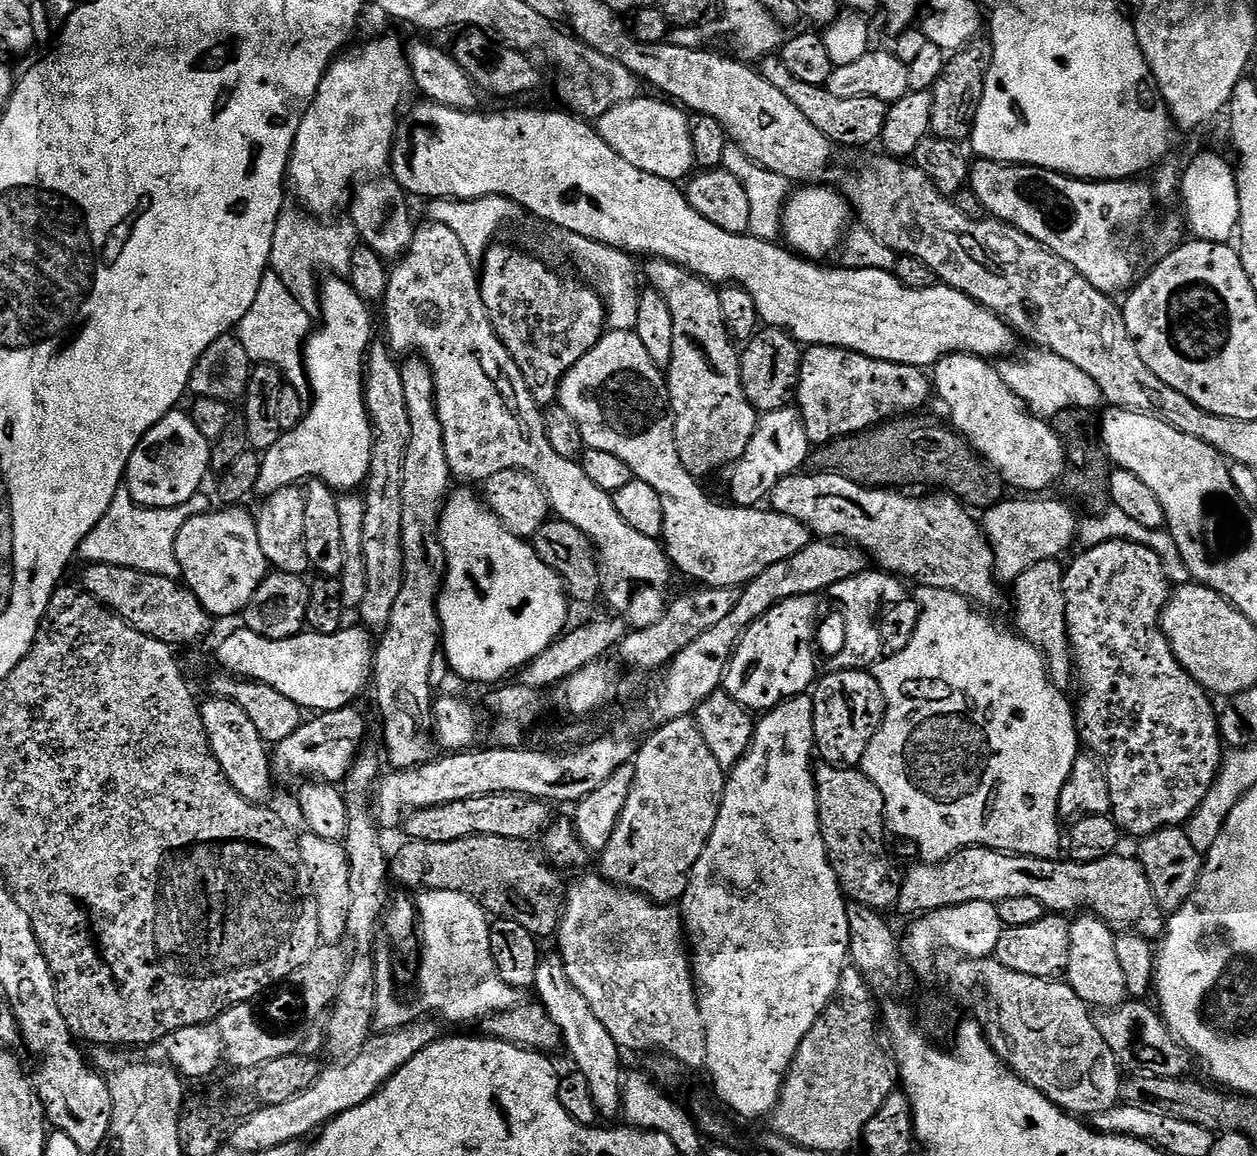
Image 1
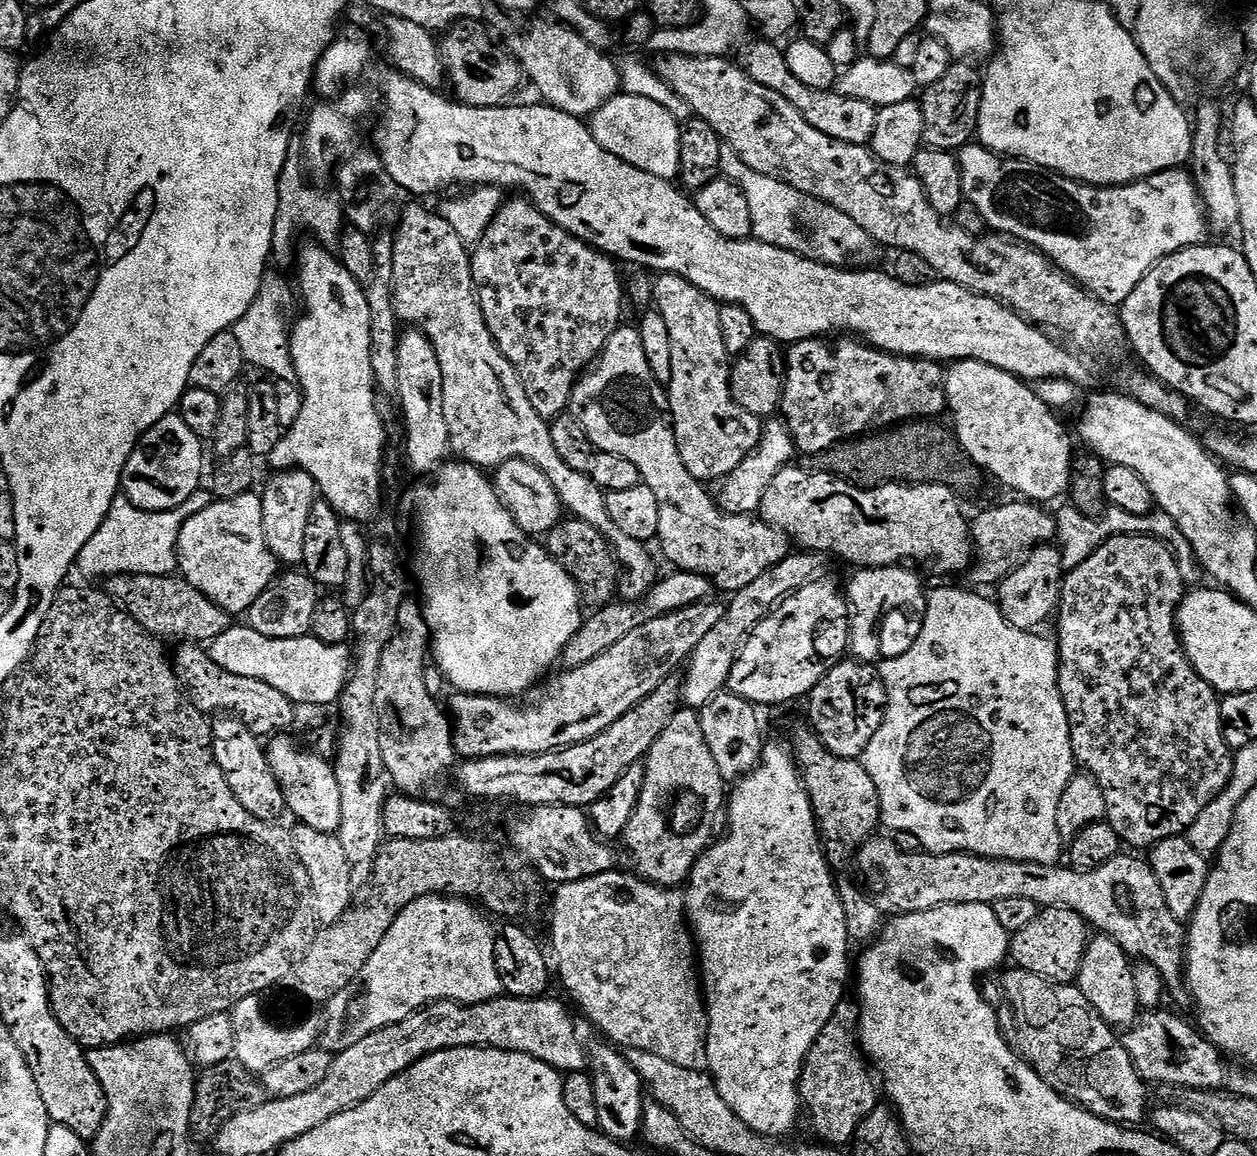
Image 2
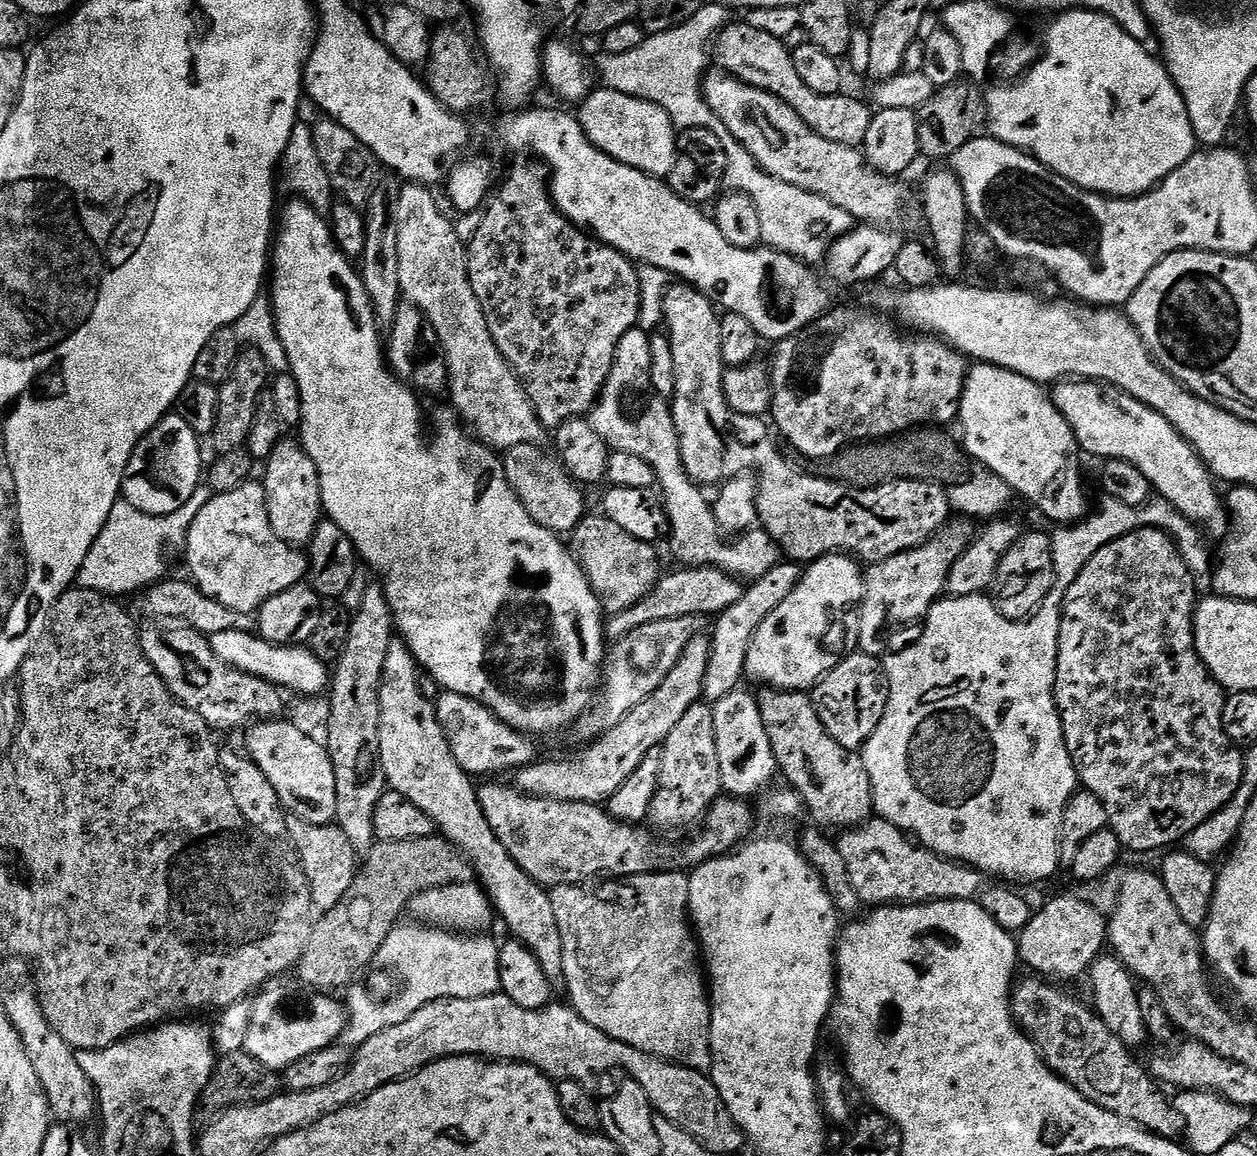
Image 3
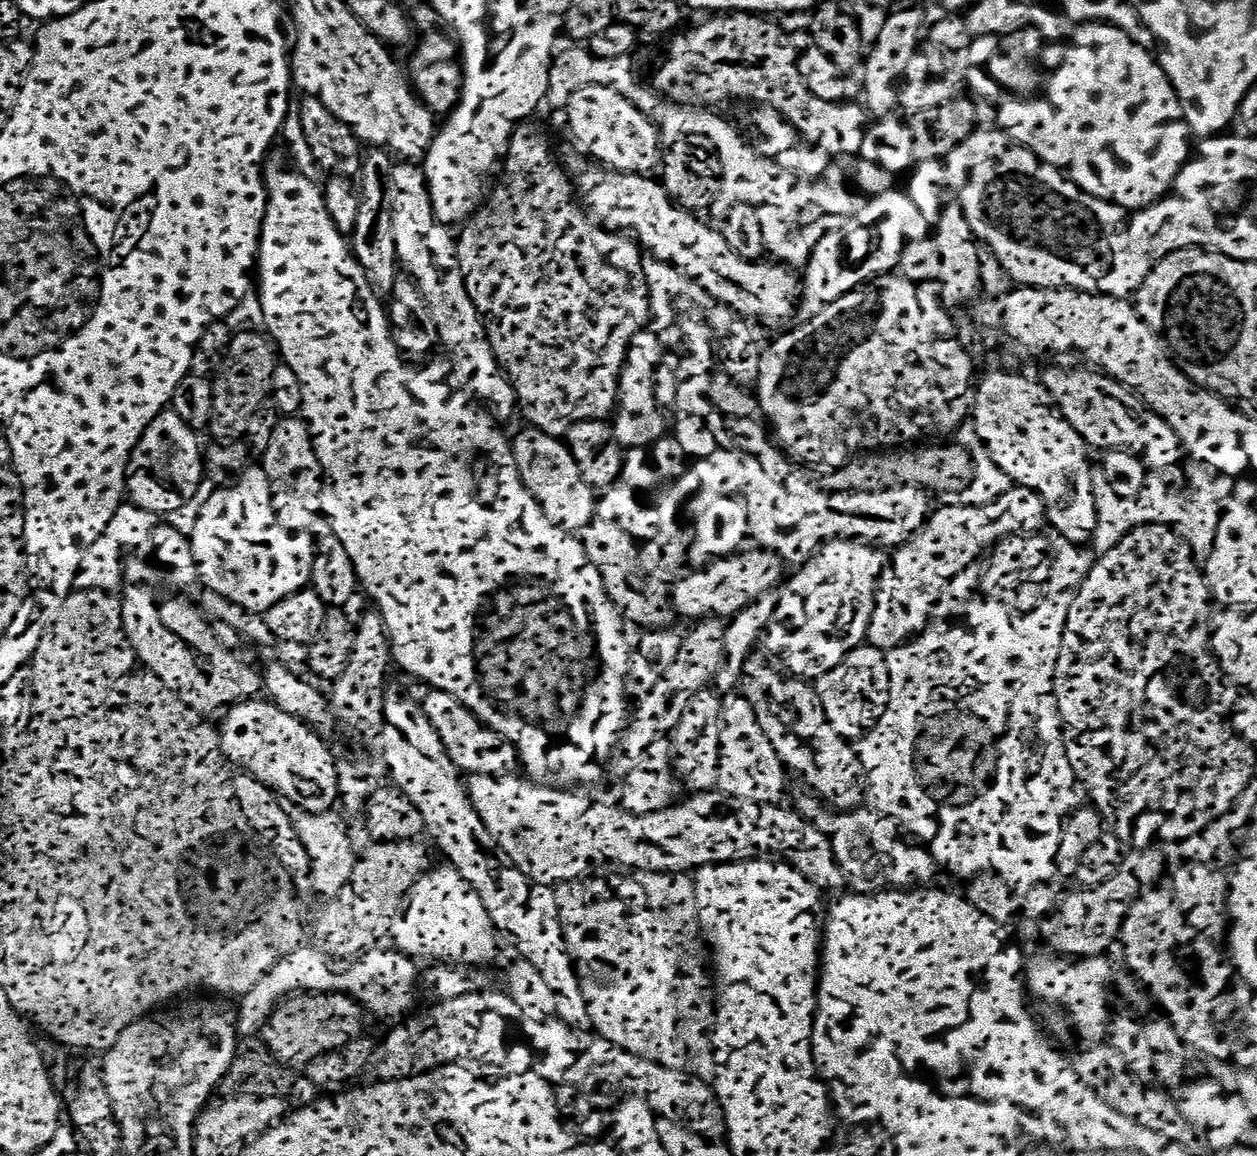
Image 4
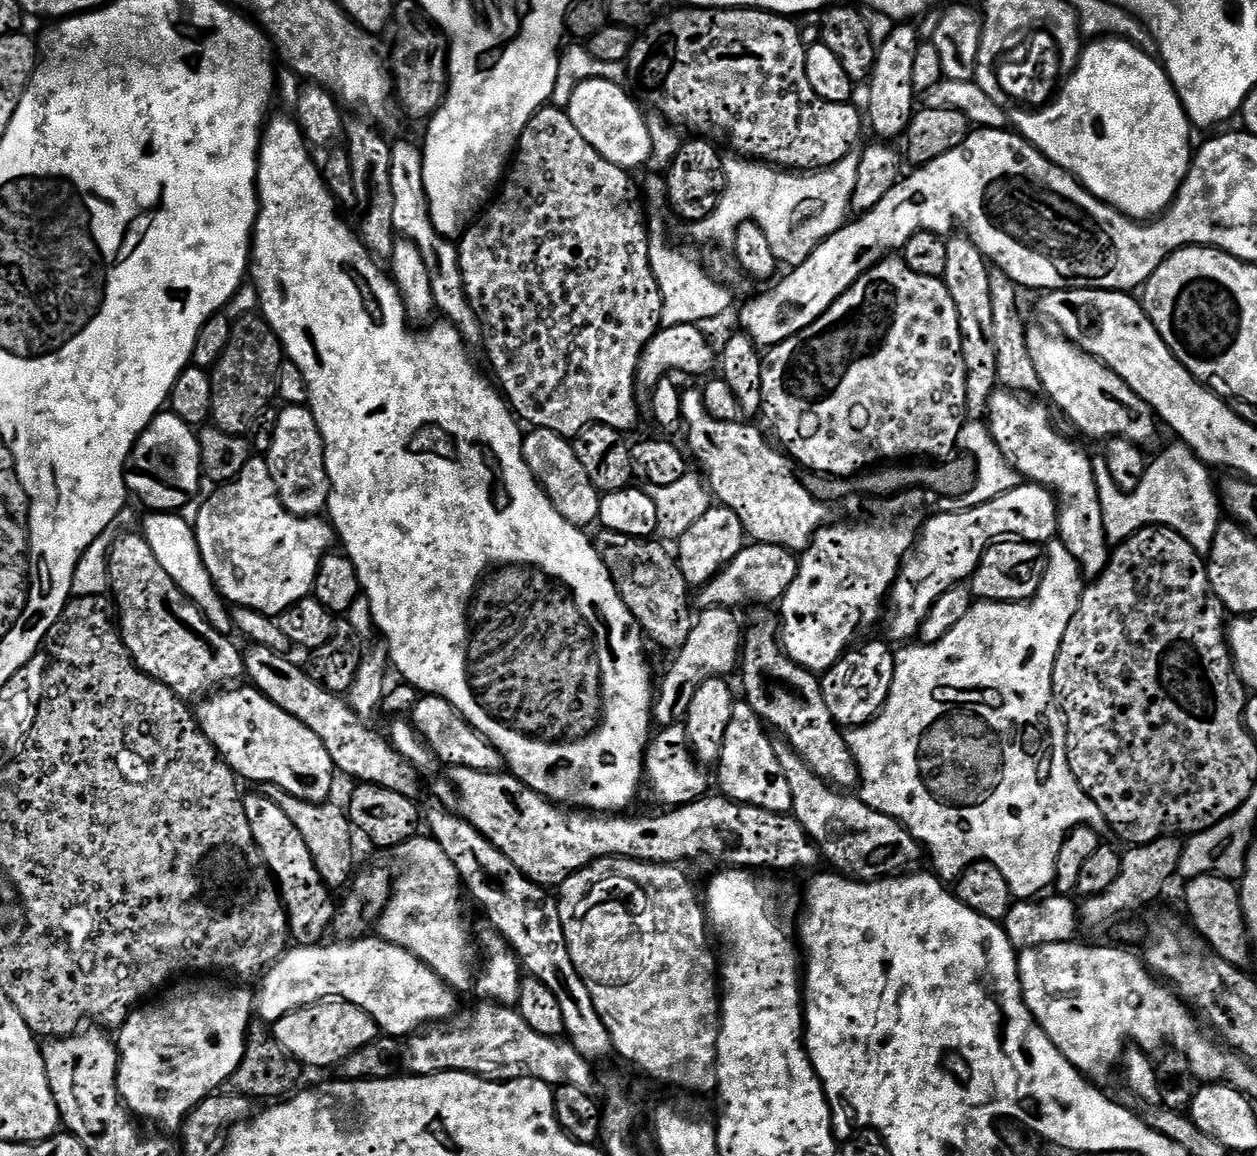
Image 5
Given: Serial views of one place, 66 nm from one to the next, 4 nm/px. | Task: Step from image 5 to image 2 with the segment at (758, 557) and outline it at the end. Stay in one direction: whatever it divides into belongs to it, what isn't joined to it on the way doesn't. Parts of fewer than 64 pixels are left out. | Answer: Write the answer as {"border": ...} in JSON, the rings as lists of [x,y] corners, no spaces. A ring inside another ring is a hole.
{"border":[[[669,571],[669,576],[661,575],[651,591],[646,593],[641,600],[635,602],[613,602],[604,608],[597,608],[591,613],[592,617],[585,619],[575,638],[564,647],[563,663],[568,668],[577,668],[610,650],[617,642],[622,642],[633,632],[638,630],[646,622],[654,618],[662,618],[666,614],[674,614],[674,610],[682,610],[686,606],[703,604],[713,595],[714,585],[702,574],[693,572]]]}

